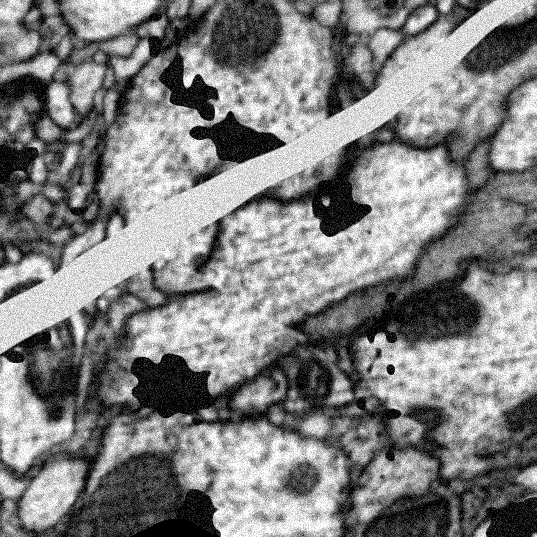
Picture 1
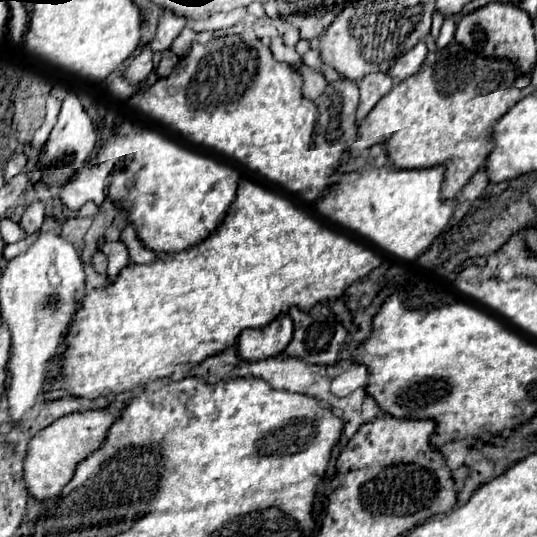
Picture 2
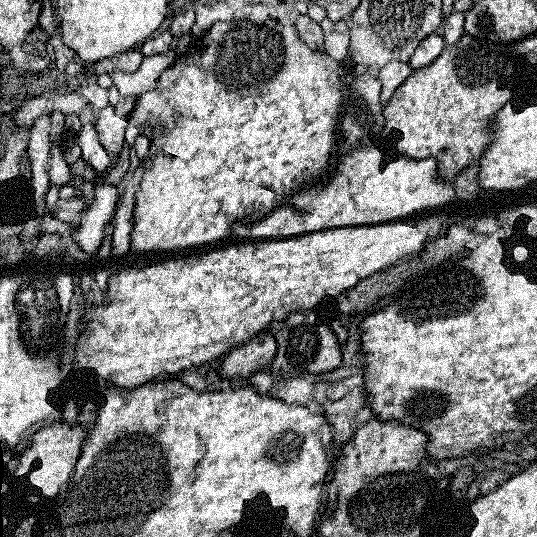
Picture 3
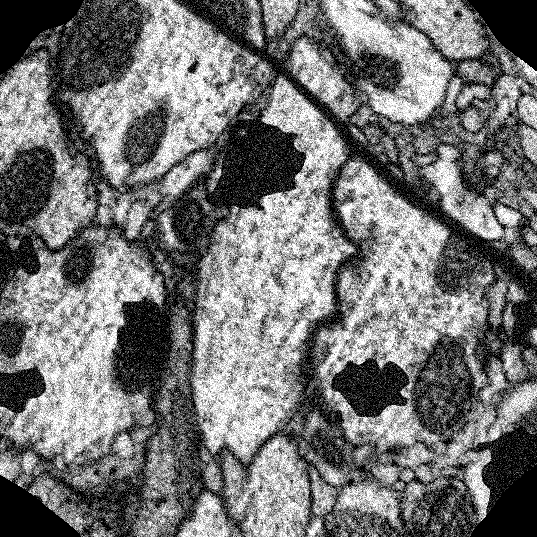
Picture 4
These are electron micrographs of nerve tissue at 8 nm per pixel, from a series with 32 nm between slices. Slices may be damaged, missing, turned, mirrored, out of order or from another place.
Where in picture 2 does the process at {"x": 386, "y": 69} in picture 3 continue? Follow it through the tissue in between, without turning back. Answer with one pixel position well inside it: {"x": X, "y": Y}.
{"x": 375, "y": 87}

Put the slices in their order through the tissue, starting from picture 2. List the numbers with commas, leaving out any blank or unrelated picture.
2, 4, 3, 1

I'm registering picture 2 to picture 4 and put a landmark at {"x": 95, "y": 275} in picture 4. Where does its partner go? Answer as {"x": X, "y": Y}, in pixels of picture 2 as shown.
{"x": 428, "y": 370}

